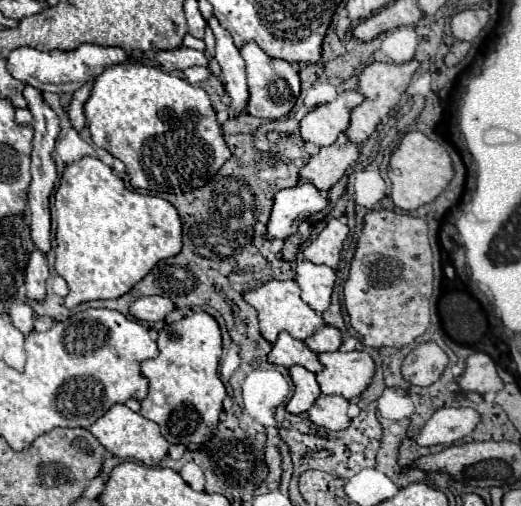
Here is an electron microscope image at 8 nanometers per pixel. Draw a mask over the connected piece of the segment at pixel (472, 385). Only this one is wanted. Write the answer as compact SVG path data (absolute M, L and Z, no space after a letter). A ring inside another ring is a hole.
M474 353L466 361L466 369L458 385L464 391L476 391L480 395L488 391L500 391L504 387L502 379L496 373L496 363L486 353Z

